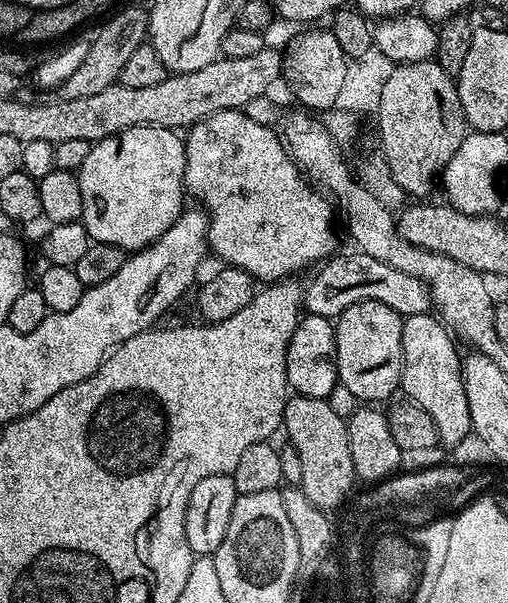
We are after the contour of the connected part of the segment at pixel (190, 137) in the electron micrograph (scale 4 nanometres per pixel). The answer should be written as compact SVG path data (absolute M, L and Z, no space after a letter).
M244 109L217 111L213 115L207 115L200 122L196 122L188 127L183 141L185 143L185 189L190 199L198 198L202 202L198 203L200 203L205 213L209 216L208 249L212 253L214 250L222 258L222 263L225 266L238 266L240 270L250 274L258 283L272 284L292 279L294 276L297 276L300 270L305 270L308 266L314 265L313 267L316 267L318 264L326 261L338 249L337 234L333 231L334 203L306 177L301 167L294 162L292 156L285 148L284 141L279 137L278 131L274 127L255 124L255 120L248 118Z

